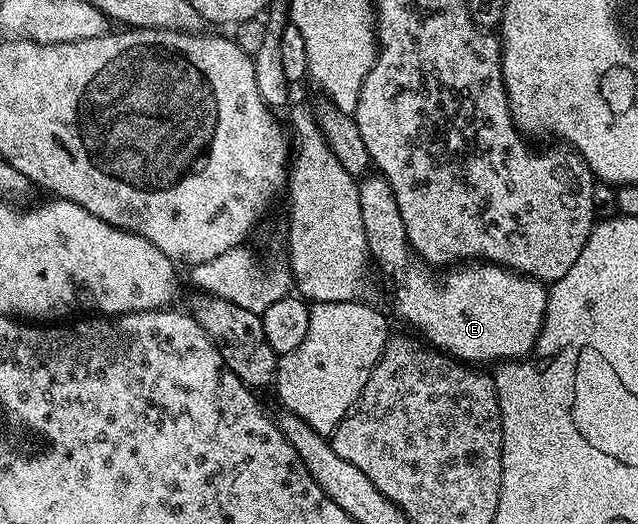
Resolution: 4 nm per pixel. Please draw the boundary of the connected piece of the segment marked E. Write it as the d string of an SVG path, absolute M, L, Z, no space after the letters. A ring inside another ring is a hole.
M383 175L373 176L366 176L358 187L368 256L372 264L377 264L382 275L393 284L393 305L398 315L414 329L412 332L432 348L440 349L442 353L474 367L489 367L494 363L520 361L522 357L528 357L541 334L541 324L545 322L549 302L546 282L536 281L514 269L505 269L502 265L492 263L461 263L444 271L434 271L409 246L403 215L391 183Z

